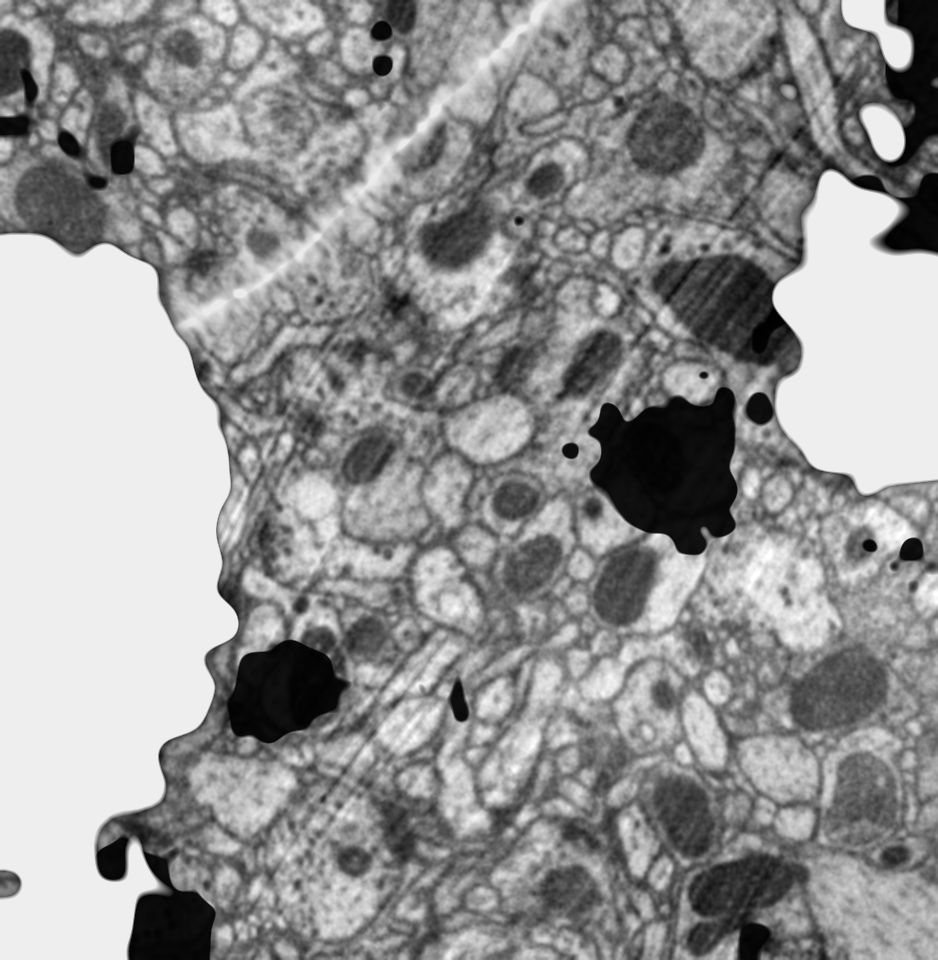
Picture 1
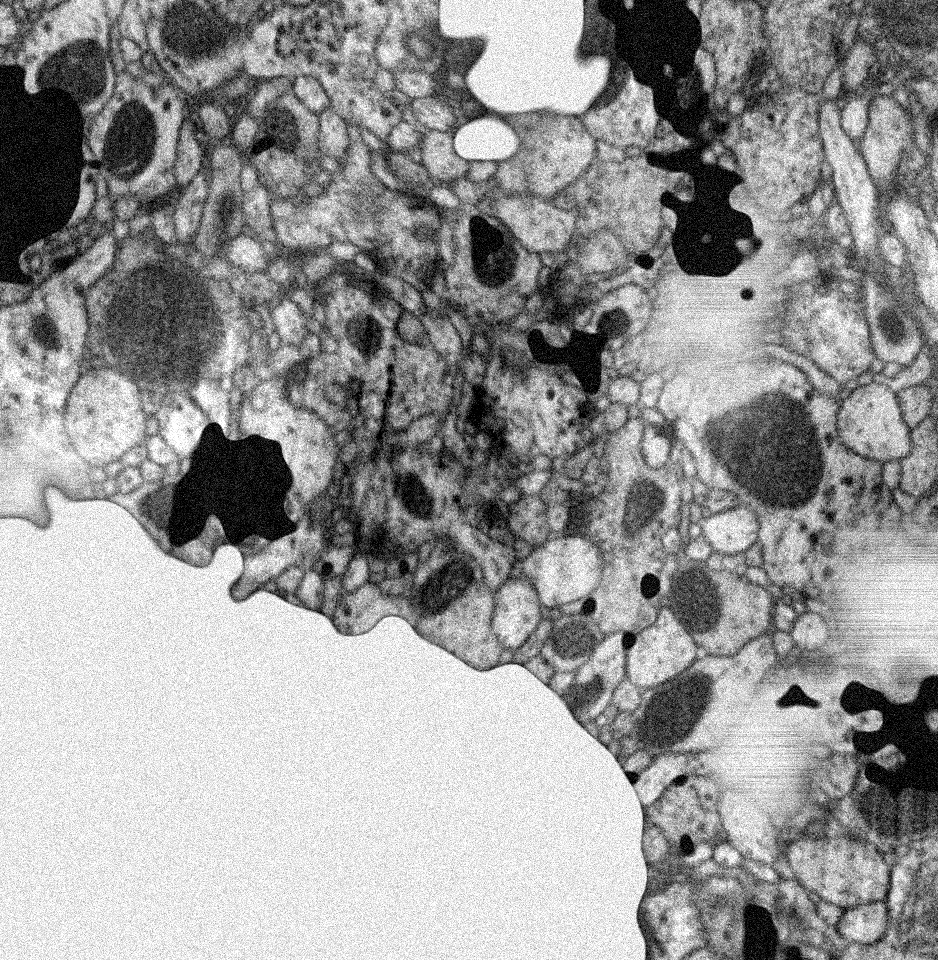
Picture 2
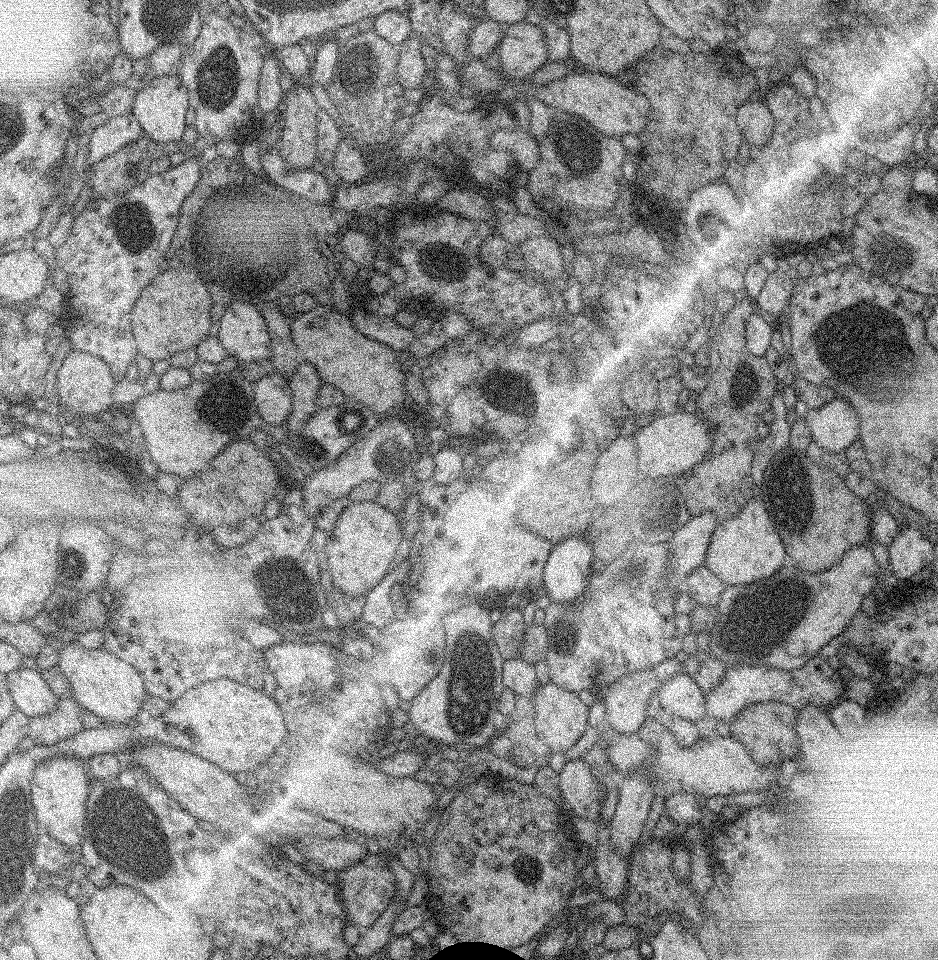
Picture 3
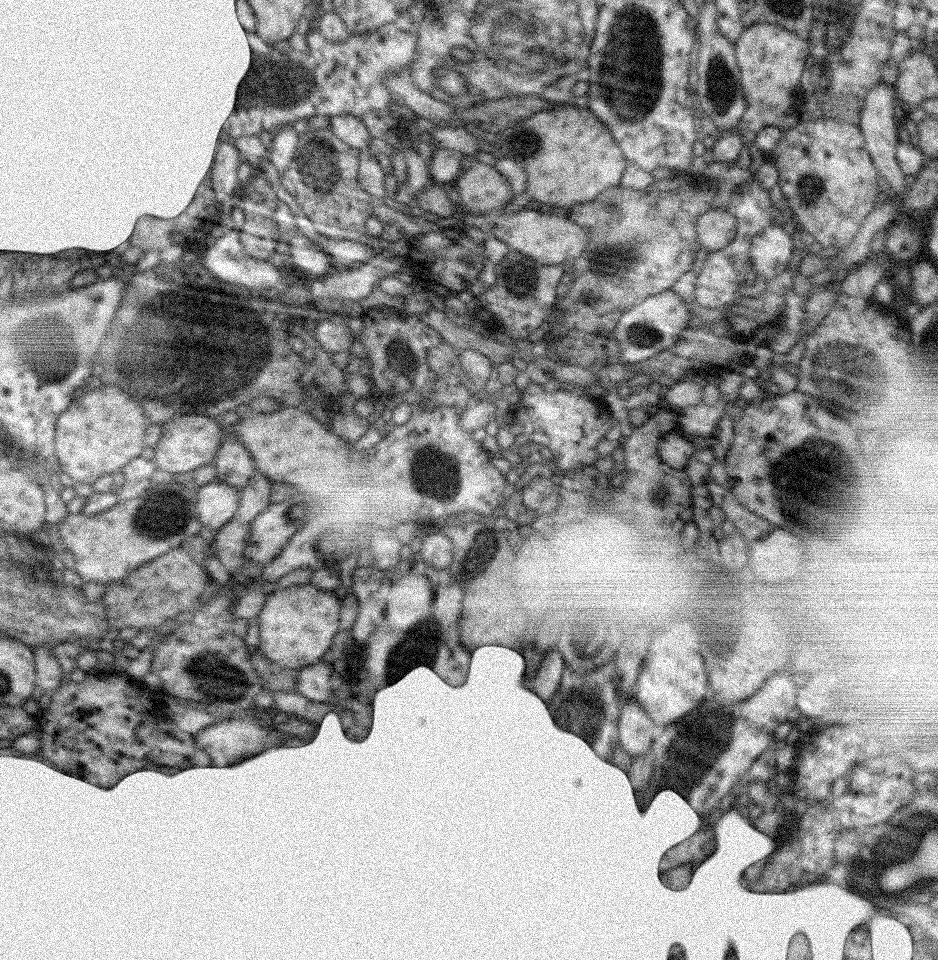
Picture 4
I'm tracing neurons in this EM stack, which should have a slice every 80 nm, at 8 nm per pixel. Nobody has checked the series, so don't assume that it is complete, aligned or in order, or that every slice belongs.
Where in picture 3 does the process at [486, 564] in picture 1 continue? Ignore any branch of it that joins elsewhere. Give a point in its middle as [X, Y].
[612, 544]

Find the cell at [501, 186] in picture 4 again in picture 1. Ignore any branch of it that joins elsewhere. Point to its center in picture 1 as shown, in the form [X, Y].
[362, 51]

